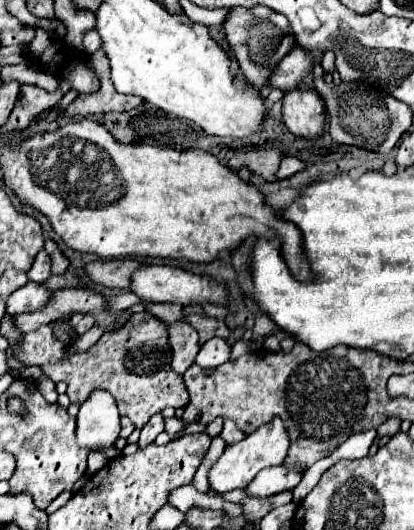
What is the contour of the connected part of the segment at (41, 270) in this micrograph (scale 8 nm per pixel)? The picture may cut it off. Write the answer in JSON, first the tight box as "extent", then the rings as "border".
{"extent":[28,249,50,283],"border":[[[42,249],[42,251],[36,255],[36,259],[34,259],[34,263],[32,263],[30,271],[28,271],[28,279],[34,281],[34,283],[44,283],[48,277],[50,277],[50,257],[48,257],[48,253]]]}

